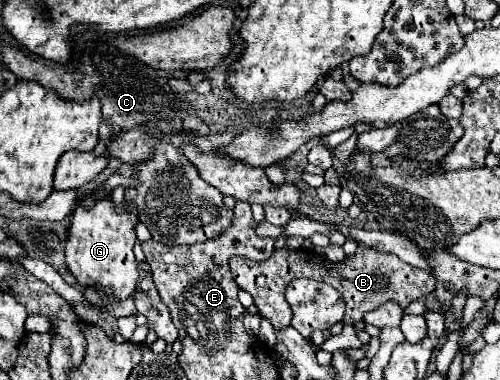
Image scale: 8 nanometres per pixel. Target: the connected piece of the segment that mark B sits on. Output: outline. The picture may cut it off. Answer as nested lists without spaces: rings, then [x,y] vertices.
[[[274,249],[274,253],[266,261],[250,261],[246,257],[232,257],[230,269],[234,281],[240,289],[248,291],[254,297],[254,305],[258,313],[274,325],[274,329],[286,329],[292,321],[292,311],[288,301],[284,299],[286,285],[300,275],[308,275],[310,279],[324,281],[334,289],[342,291],[346,301],[344,323],[358,323],[368,309],[376,309],[376,305],[384,301],[398,301],[402,307],[408,307],[412,301],[432,293],[432,275],[422,269],[412,269],[412,265],[392,257],[392,253],[372,253],[372,249],[356,249],[352,257],[346,257],[342,263],[332,263],[326,257],[304,251],[304,249]]]

